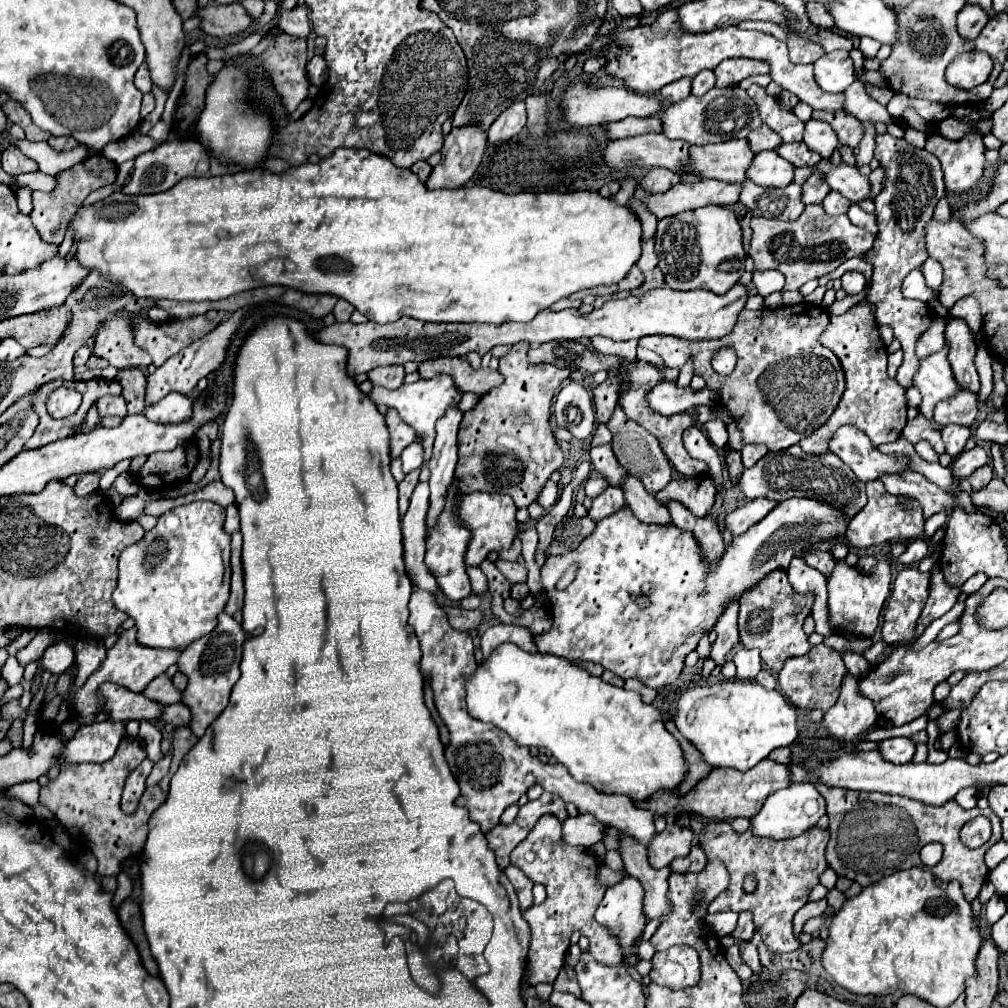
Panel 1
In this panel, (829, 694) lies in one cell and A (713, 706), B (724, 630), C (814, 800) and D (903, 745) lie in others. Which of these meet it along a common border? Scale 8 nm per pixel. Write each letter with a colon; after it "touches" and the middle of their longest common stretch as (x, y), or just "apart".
A: touches (787, 699)
B: apart
C: apart
D: apart

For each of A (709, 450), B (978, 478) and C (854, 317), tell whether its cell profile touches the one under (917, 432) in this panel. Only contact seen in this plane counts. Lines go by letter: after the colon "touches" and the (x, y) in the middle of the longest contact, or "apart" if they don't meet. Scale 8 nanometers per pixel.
A: apart
B: apart
C: touches (904, 427)

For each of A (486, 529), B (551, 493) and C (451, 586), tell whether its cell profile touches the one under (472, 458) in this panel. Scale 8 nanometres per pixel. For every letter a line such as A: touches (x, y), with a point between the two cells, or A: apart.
A: touches (493, 492)
B: touches (541, 489)
C: touches (457, 487)

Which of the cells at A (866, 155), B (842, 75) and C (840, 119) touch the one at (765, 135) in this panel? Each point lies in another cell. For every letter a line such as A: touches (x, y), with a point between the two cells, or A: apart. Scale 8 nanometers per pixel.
A: apart
B: apart
C: apart

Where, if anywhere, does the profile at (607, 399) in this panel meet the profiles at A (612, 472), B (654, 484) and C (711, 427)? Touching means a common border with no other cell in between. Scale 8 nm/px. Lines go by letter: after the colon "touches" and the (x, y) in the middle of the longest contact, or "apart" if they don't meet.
A: apart
B: touches (610, 414)
C: apart

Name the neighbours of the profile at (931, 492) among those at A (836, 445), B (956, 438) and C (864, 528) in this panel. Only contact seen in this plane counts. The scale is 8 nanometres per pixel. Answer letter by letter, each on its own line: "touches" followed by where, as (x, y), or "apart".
A: touches (894, 472)
B: apart
C: touches (904, 495)

